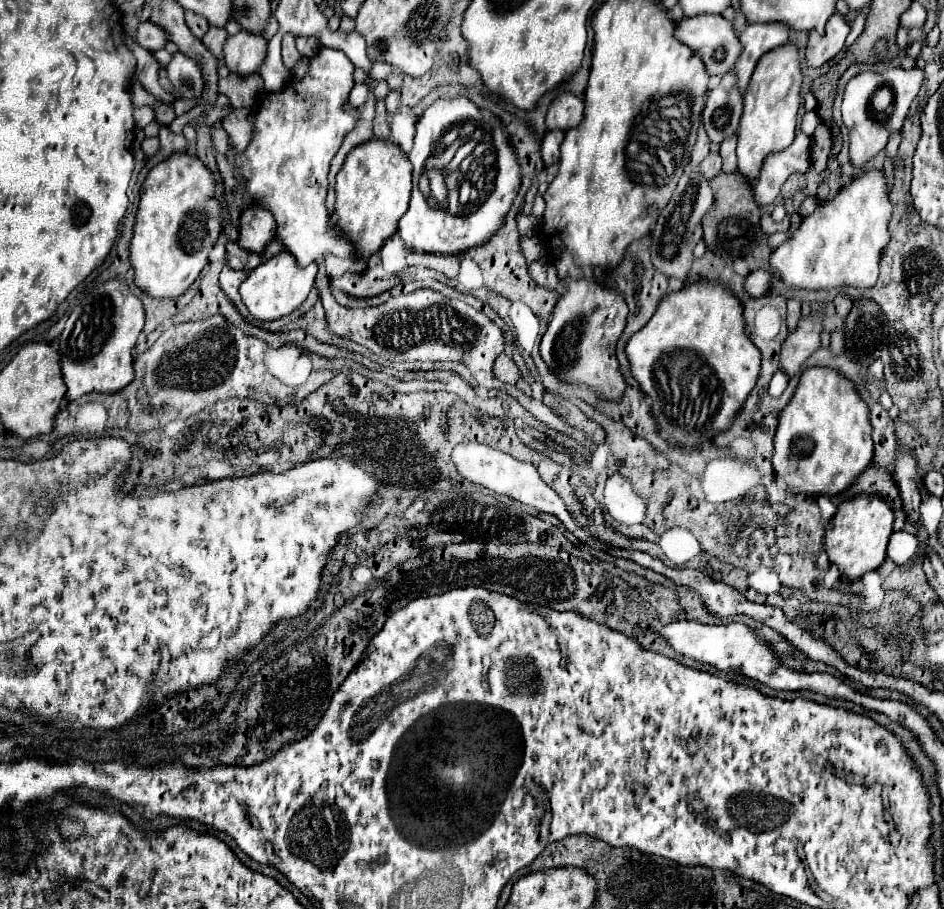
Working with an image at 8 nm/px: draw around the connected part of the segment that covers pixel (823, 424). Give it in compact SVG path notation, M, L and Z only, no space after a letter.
M831 368L805 370L793 398L781 410L779 416L775 450L773 450L775 474L787 484L787 488L793 494L803 494L813 498L837 496L857 480L857 474L861 474L871 464L871 458L873 458L873 440L871 440L869 408L857 394L855 384Z

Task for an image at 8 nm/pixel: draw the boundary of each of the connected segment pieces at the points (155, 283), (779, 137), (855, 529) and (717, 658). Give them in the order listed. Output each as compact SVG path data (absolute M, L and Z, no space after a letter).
M179 152L157 164L143 182L139 212L133 226L133 238L129 242L131 266L135 270L135 286L153 298L177 298L189 290L199 272L209 262L209 250L221 234L223 212L219 200L215 198L215 178L213 172L195 156Z
M785 44L767 52L749 82L745 92L745 108L737 132L737 172L745 176L747 182L753 182L761 174L763 160L769 154L781 152L791 146L797 126L797 110L801 104L801 68L799 52L793 44Z
M863 494L837 506L837 514L825 528L825 552L829 560L839 566L843 578L859 580L863 574L877 570L883 564L887 542L893 532L893 520L893 510L875 494Z
M675 620L665 624L661 630L657 630L657 634L661 634L675 652L695 658L699 662L711 664L717 670L739 672L775 690L807 690L807 674L781 666L773 650L763 642L763 638L759 638L755 630L751 630L741 622L731 622L725 626L723 624L709 626L709 624L689 622L689 620Z

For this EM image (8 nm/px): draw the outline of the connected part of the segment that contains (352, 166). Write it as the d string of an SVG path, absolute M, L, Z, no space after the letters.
M375 138L355 146L337 174L335 194L339 230L351 240L357 260L369 260L397 232L397 222L407 212L411 196L411 164L407 154L397 144Z

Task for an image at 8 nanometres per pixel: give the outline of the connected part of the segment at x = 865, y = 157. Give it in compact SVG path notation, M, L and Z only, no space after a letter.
M889 68L885 72L861 72L853 76L843 94L843 122L849 130L849 158L853 166L863 166L875 158L887 144L889 136L901 132L903 120L913 98L923 82L923 70L919 68Z

